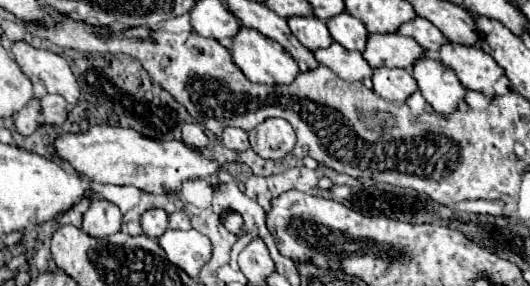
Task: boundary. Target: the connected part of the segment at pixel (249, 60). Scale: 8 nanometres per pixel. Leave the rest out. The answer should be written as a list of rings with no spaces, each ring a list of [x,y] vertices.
[[[242,27],[236,37],[232,39],[232,61],[240,67],[240,71],[254,83],[268,83],[268,85],[282,85],[282,83],[292,83],[294,77],[300,73],[296,61],[292,55],[282,47],[276,45],[276,41],[264,37],[262,33],[256,33],[256,29]]]

